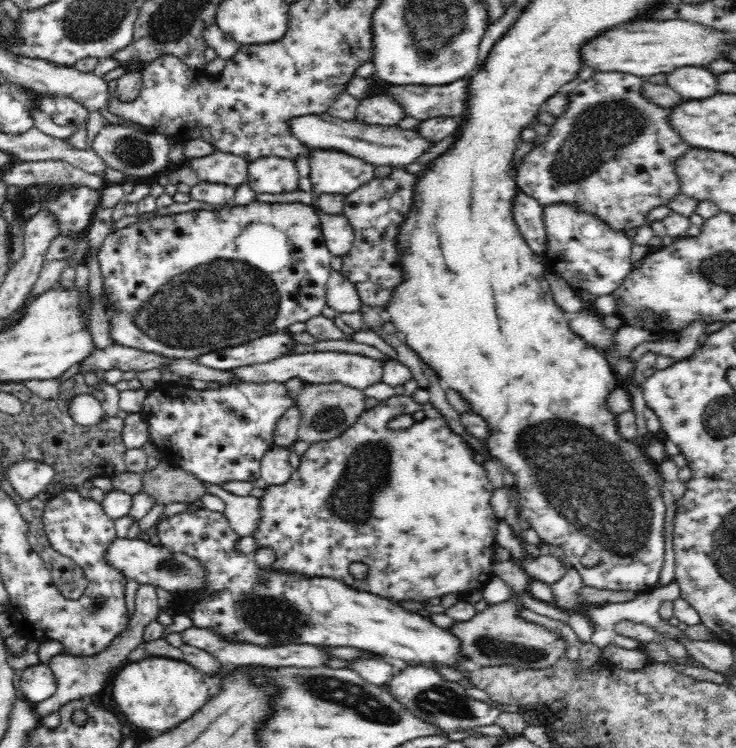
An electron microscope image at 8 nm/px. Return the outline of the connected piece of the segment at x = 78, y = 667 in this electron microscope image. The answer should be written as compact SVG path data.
M142 584L136 592L136 614L129 620L126 630L122 630L122 633L118 634L118 636L112 640L113 642L108 646L108 649L92 657L76 657L62 653L50 658L47 663L44 663L50 667L50 670L56 677L57 691L54 693L54 696L34 704L34 710L32 711L35 712L37 719L43 720L67 702L84 699L92 695L100 697L106 682L112 679L114 673L128 663L130 654L132 654L140 644L143 644L142 632L144 632L144 628L146 628L148 624L155 621L159 610L162 609L158 605L155 587Z

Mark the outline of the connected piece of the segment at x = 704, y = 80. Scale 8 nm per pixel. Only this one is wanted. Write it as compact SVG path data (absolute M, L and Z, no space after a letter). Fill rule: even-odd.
M696 66L678 68L672 74L668 74L668 86L688 100L702 100L710 98L712 94L718 94L716 76L710 70Z

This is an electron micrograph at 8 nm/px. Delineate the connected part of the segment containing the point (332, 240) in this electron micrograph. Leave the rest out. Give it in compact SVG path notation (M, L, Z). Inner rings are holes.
M319 211L322 235L333 256L344 258L354 248L354 229L346 215L331 215Z

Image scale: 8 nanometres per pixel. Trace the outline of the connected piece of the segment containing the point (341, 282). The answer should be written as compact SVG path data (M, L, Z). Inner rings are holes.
M332 271L326 283L325 304L337 314L343 315L360 310L361 298L356 287L342 272Z

